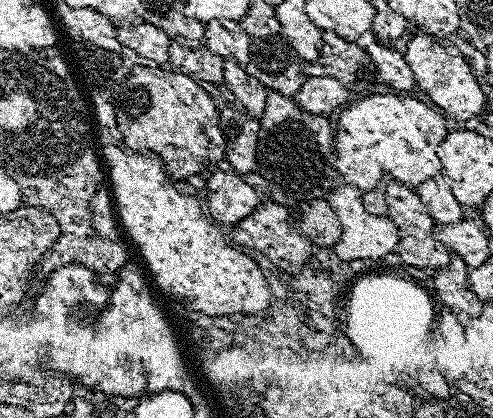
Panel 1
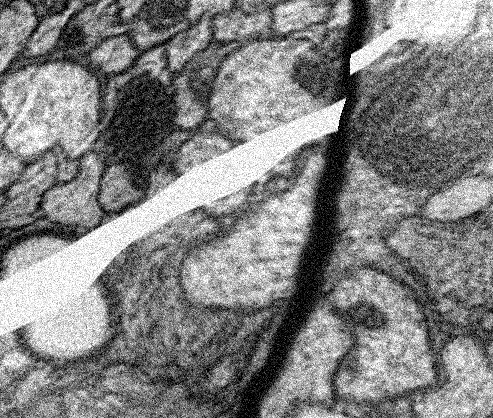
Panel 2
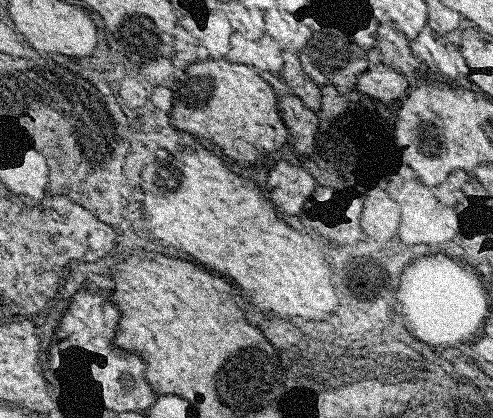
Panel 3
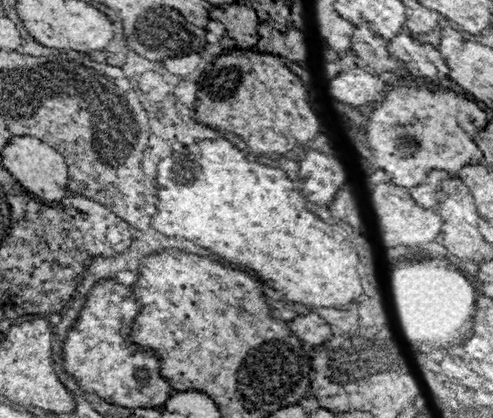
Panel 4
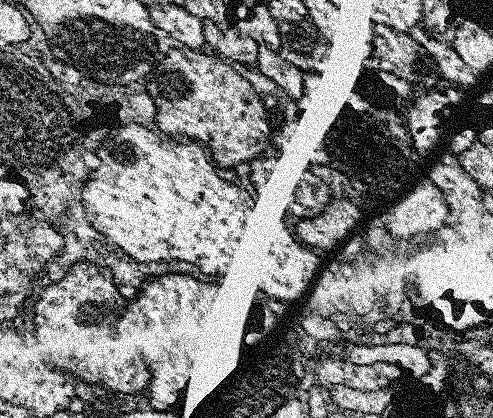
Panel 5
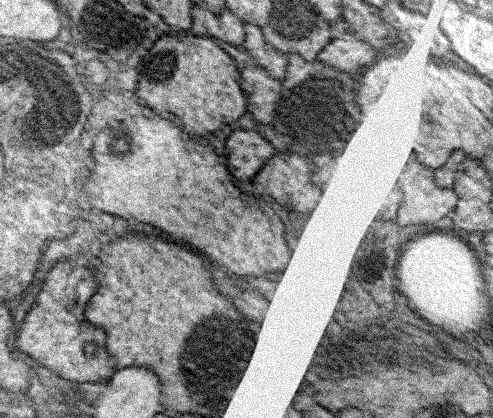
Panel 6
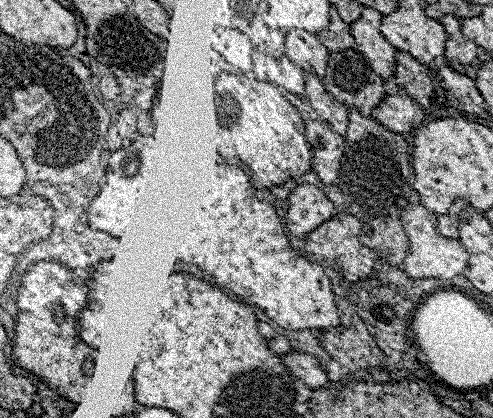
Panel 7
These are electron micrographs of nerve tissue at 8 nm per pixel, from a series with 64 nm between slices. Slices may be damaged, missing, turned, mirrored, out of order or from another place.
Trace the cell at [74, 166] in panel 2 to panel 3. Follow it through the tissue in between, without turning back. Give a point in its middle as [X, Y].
[451, 193]

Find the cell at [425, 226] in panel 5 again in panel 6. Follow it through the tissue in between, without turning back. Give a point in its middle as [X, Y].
[422, 204]

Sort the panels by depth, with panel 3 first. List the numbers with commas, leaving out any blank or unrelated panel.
3, 4, 6, 7, 1, 2, 5

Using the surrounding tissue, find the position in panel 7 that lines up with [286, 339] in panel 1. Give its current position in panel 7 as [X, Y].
[358, 359]

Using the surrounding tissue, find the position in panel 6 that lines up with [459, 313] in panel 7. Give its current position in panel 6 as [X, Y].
[437, 253]

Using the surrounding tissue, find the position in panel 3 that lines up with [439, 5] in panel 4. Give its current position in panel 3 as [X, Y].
[461, 6]

